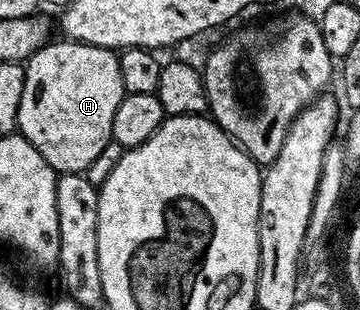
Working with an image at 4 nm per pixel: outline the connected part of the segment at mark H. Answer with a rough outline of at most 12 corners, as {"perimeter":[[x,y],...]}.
{"perimeter":[[55,39],[25,62],[17,129],[83,173],[112,141],[116,50]]}

